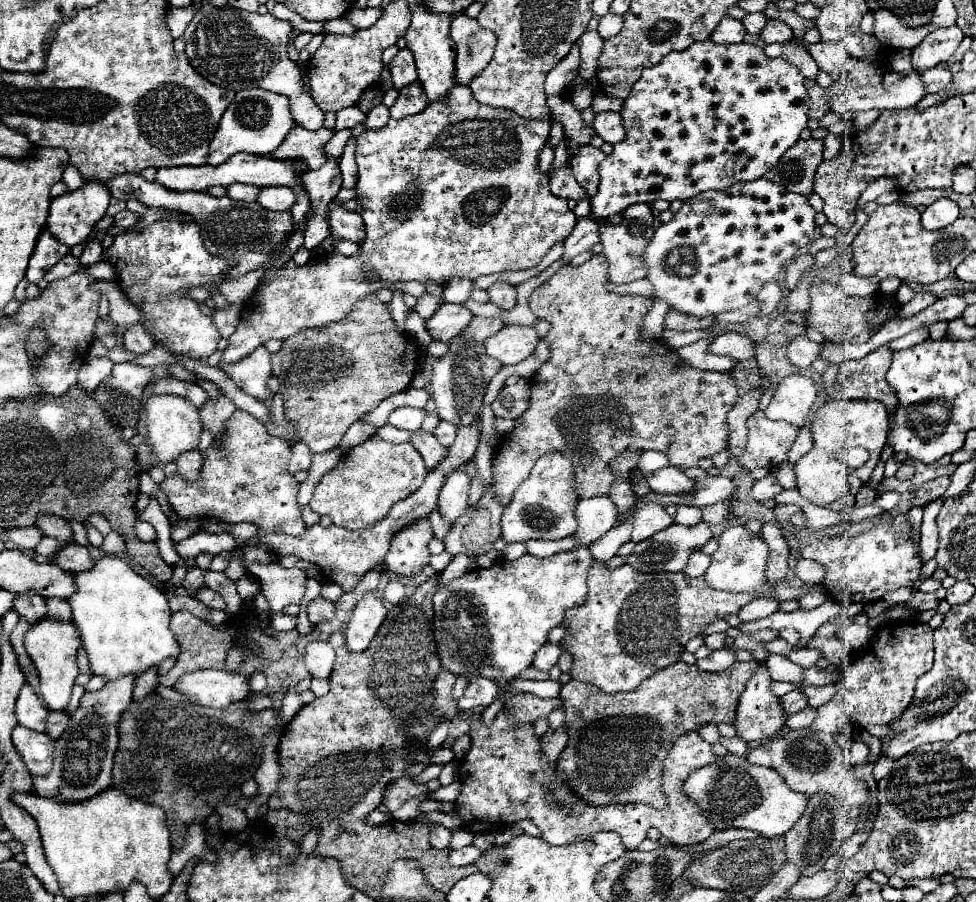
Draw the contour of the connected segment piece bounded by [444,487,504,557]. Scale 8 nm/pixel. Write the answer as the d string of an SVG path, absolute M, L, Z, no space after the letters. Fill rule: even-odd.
M490 487L478 505L472 505L460 515L460 521L452 525L448 537L444 539L446 551L450 555L468 555L478 557L488 553L494 547L494 541L500 537L500 517L502 505Z

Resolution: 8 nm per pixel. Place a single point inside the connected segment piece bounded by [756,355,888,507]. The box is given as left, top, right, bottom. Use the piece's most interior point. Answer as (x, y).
(822, 478)

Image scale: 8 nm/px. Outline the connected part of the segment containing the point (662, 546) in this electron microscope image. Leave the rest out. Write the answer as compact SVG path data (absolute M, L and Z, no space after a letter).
M672 523L670 527L662 529L660 533L636 543L636 549L634 553L628 557L628 563L636 569L636 571L642 571L642 573L656 573L656 571L684 571L686 563L688 563L688 557L694 553L694 551L700 551L706 541L710 539L710 529L708 525L704 523L696 523L692 527L684 527L684 525L676 525Z

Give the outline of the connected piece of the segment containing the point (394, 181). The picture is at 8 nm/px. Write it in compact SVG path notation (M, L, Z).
M456 85L454 89L448 91L448 97L442 97L440 101L428 103L424 113L418 113L416 117L388 119L388 123L382 129L362 131L362 135L356 139L356 163L358 163L356 193L358 193L358 199L362 203L362 219L364 219L364 225L366 225L366 241L360 245L358 255L348 259L340 253L326 253L318 263L306 263L304 267L296 267L294 261L290 259L282 273L278 273L268 283L260 283L256 287L256 291L252 293L252 299L248 299L244 303L240 323L238 323L236 331L228 337L228 347L226 347L226 351L222 351L222 359L220 359L218 365L222 367L222 365L238 363L246 355L250 355L256 347L264 345L270 339L286 339L286 337L298 333L304 327L322 327L326 323L340 321L350 311L354 301L358 301L366 293L376 293L382 287L390 287L392 281L408 281L408 279L426 281L426 279L432 279L434 283L444 285L452 277L474 279L478 275L494 275L494 273L502 273L502 271L522 271L522 269L530 269L530 267L538 265L542 261L542 257L558 241L566 241L568 235L572 233L572 229L576 227L576 215L570 211L568 201L560 199L560 197L554 197L550 193L550 187L548 187L548 175L538 171L538 153L540 153L540 149L544 147L544 143L550 135L550 127L552 127L550 121L532 121L532 119L524 119L524 117L512 113L510 109L494 109L494 107L482 105L472 97L472 91L468 87Z

